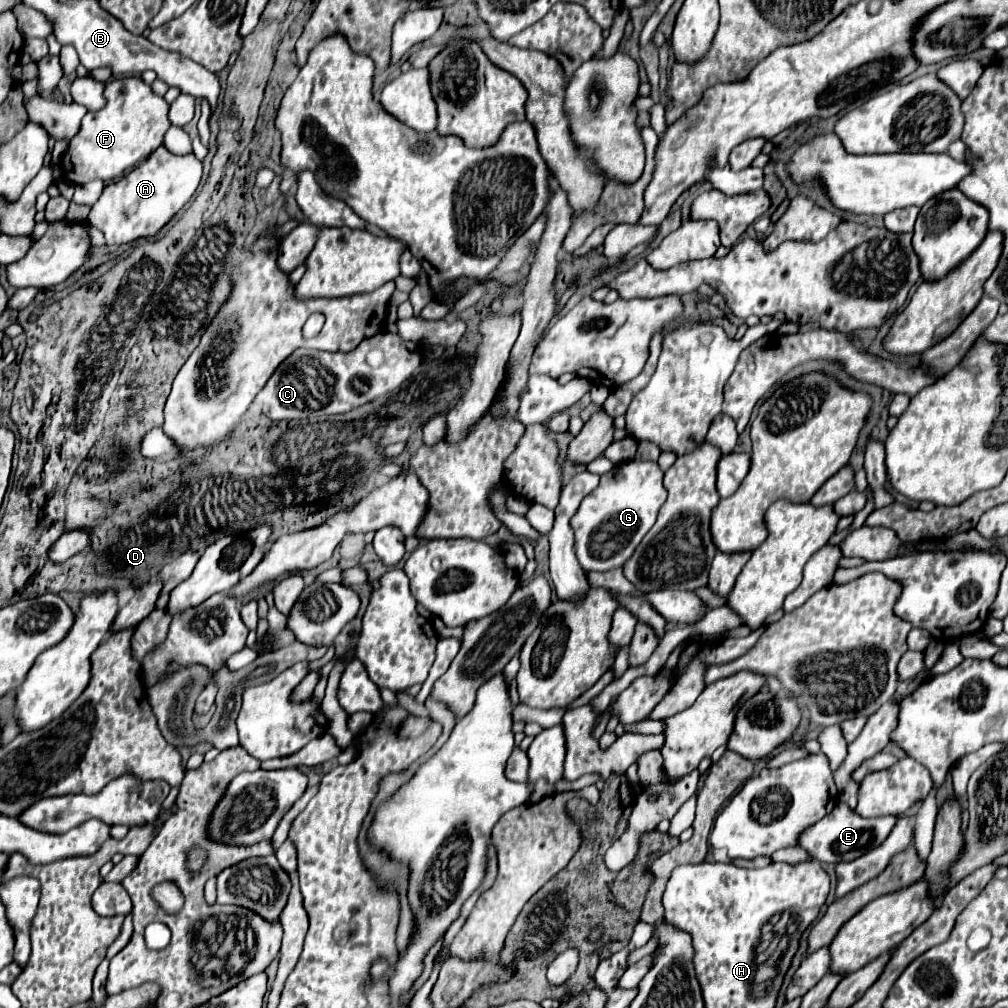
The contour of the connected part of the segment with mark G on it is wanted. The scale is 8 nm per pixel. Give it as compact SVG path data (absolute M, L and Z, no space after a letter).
M627 461L601 475L601 483L579 505L571 519L575 531L575 555L585 571L607 571L621 567L647 531L653 527L667 499L663 473L653 461Z

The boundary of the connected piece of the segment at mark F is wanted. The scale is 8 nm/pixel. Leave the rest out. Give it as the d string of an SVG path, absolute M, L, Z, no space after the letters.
M141 77L113 79L105 87L107 105L97 113L87 113L81 121L81 129L71 139L67 153L63 155L63 177L75 185L89 183L93 179L109 181L125 175L137 163L147 159L159 145L169 123L169 103L161 95L153 95L153 89L145 85Z

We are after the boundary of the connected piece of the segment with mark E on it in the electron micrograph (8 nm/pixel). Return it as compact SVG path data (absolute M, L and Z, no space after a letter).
M837 803L829 815L819 819L813 827L807 827L807 831L801 831L801 839L797 839L797 845L809 853L811 859L819 863L841 863L841 861L853 861L861 857L865 851L881 845L889 831L893 829L897 817L875 817L865 819L857 815L855 811L849 811L845 803Z

